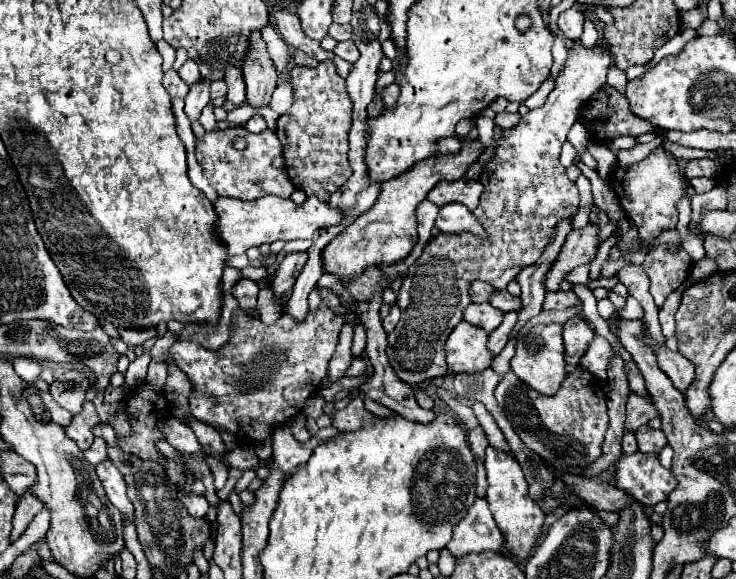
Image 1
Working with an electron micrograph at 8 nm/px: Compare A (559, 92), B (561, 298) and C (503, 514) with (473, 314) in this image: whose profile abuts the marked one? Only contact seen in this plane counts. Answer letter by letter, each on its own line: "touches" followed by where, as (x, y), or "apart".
A: touches (462, 310)
B: apart
C: apart

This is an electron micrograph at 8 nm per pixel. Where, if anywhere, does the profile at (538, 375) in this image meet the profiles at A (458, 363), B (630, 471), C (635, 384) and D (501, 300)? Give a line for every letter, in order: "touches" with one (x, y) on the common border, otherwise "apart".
A: apart
B: apart
C: apart
D: apart

